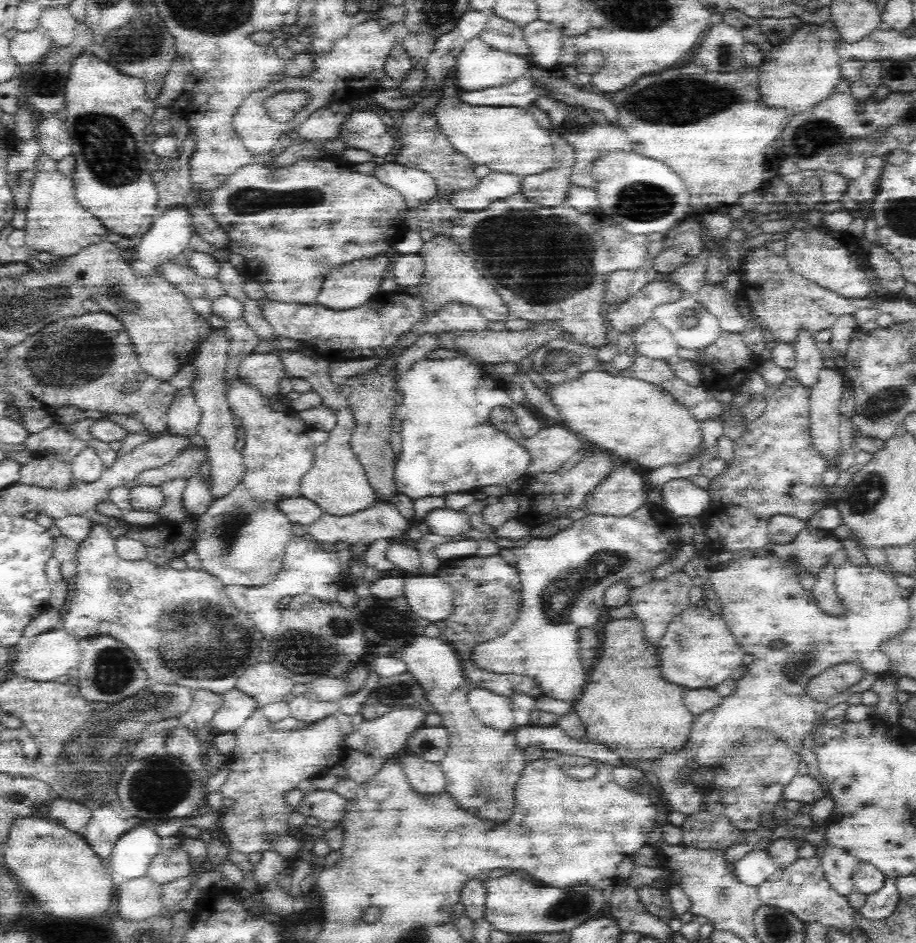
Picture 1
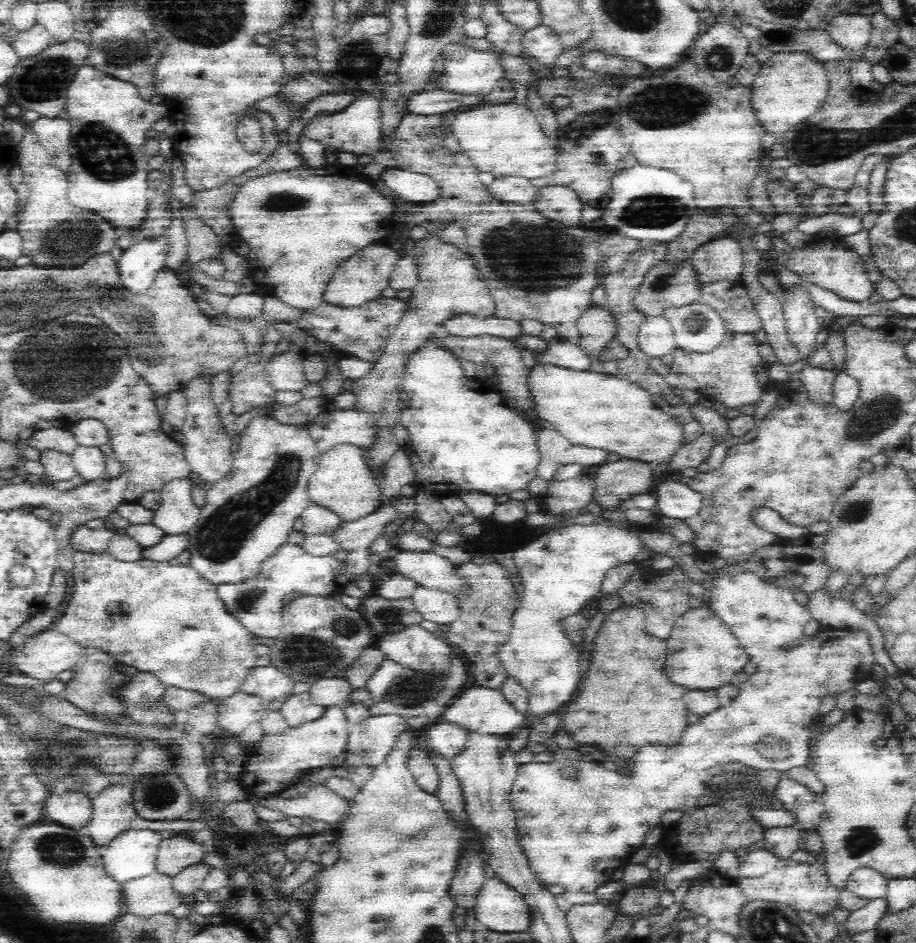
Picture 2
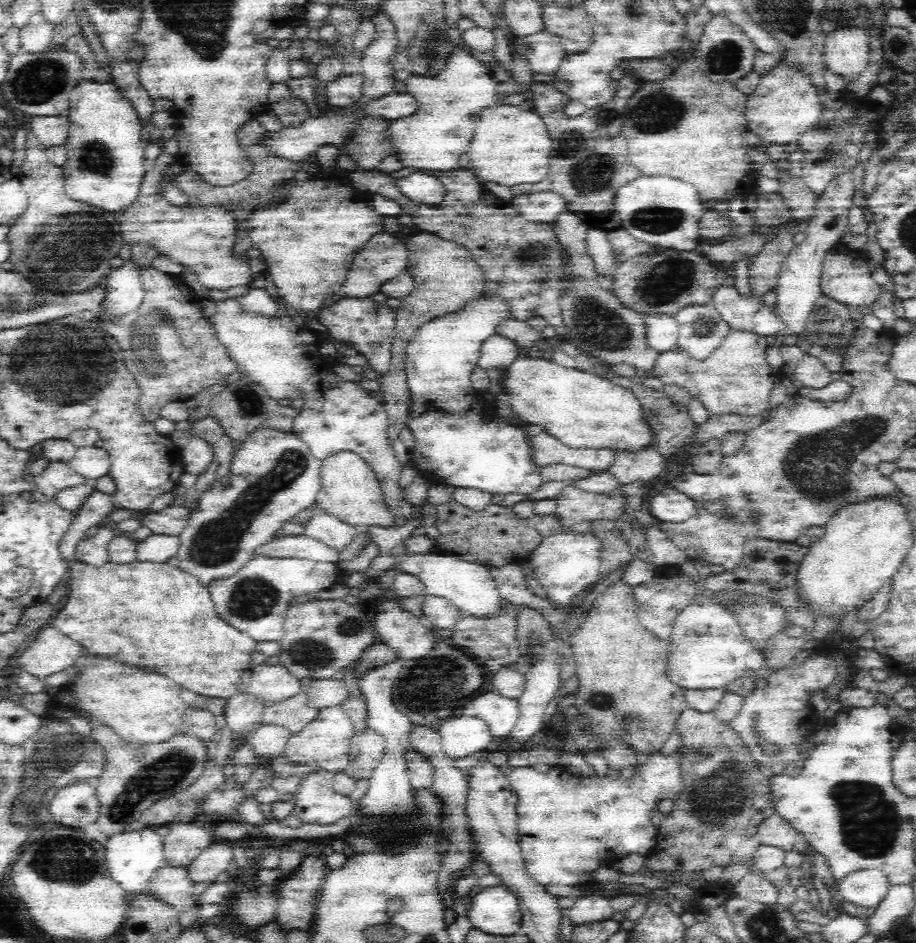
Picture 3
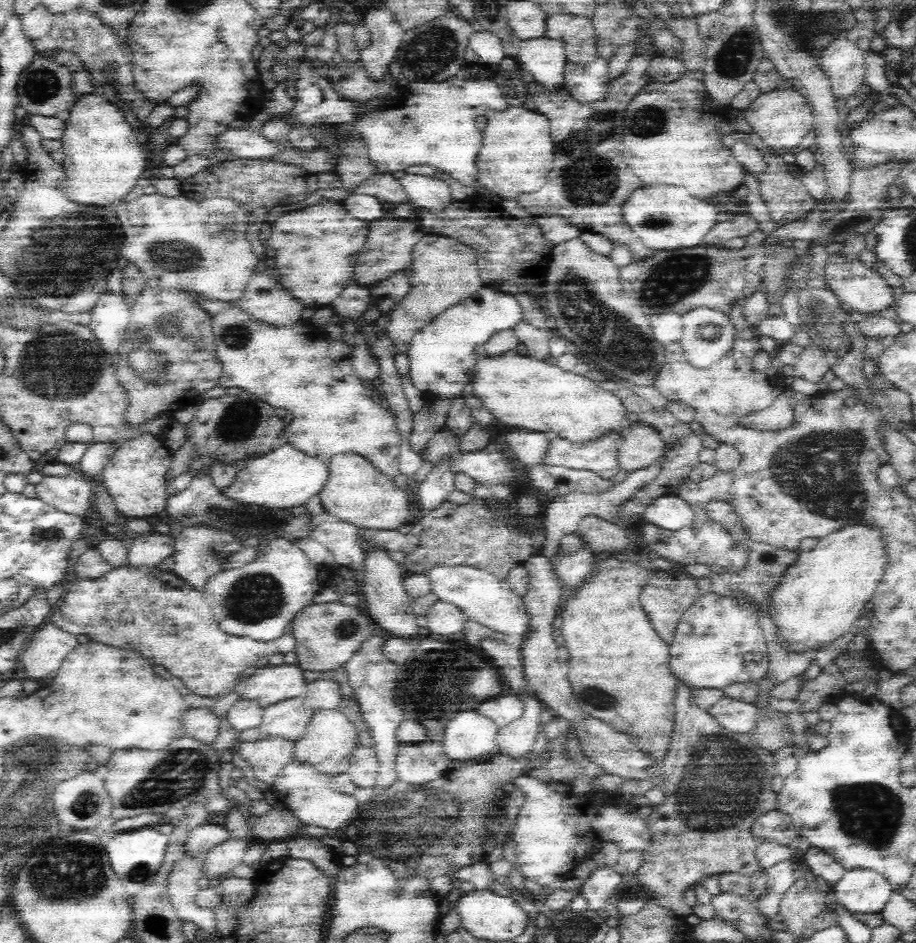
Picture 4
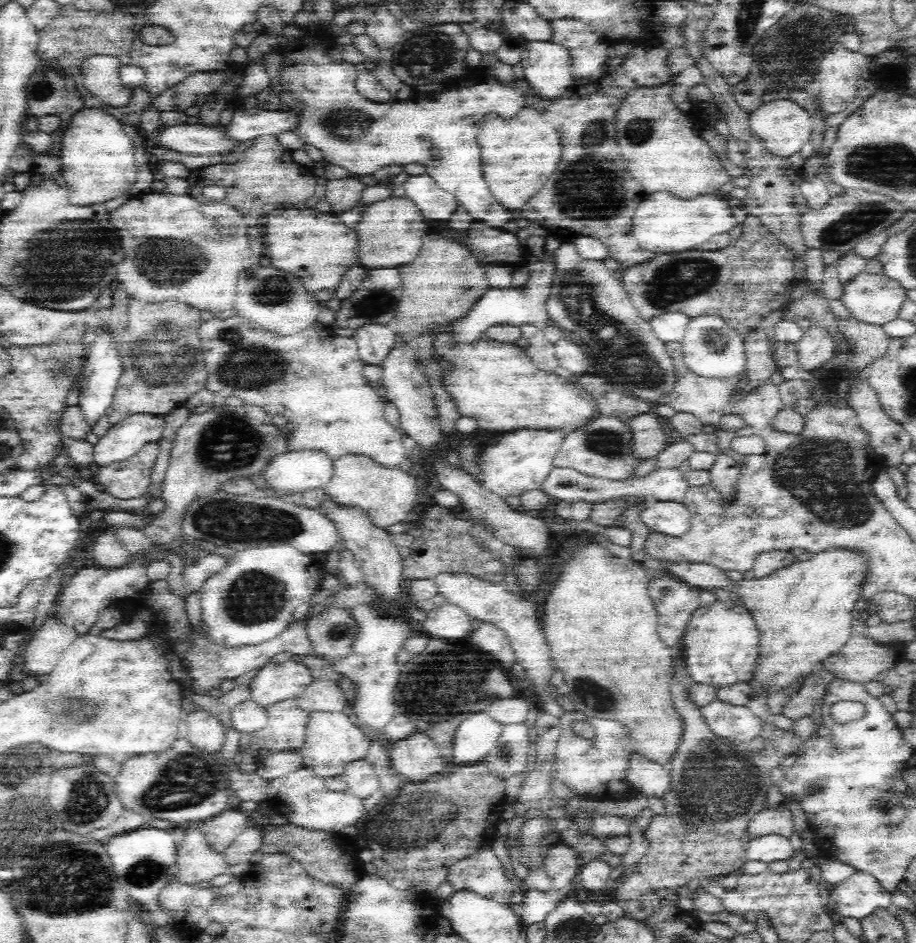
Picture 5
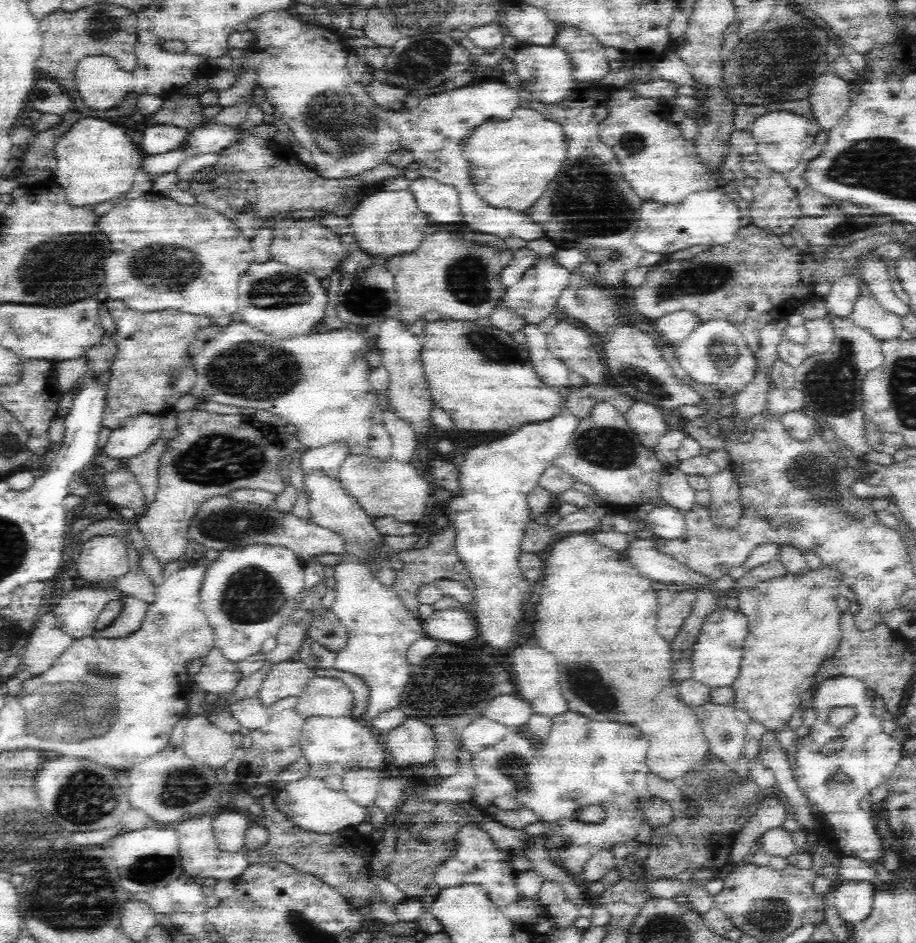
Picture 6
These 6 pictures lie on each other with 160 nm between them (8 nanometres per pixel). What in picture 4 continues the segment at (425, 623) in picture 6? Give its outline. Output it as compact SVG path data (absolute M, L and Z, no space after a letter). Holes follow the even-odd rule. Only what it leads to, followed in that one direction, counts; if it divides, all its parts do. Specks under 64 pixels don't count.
M436 601L426 612L427 627L430 634L460 634L466 615L457 606L446 601Z

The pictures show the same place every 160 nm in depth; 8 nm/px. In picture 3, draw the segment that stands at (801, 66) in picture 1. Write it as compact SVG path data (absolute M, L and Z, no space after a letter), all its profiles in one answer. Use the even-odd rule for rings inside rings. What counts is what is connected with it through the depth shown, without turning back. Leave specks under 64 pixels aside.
M782 58L780 62L760 77L754 92L749 94L745 115L750 130L754 134L758 134L763 145L768 146L770 144L796 143L800 135L812 128L819 120L822 108L823 104L820 95L818 95L817 86L813 83L813 78L804 69L795 66L788 59Z

